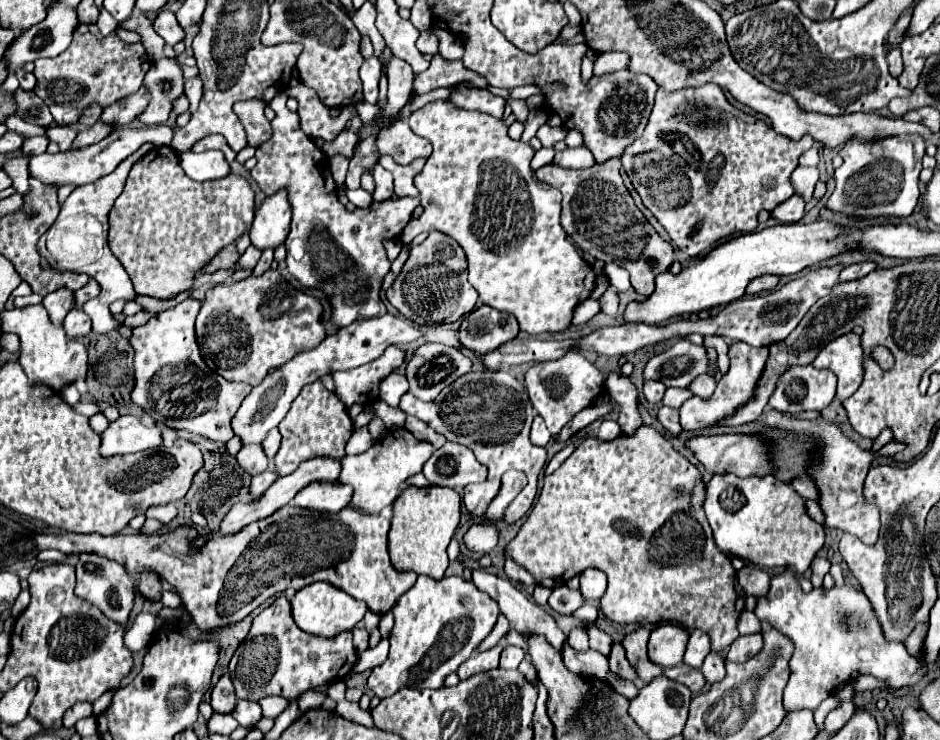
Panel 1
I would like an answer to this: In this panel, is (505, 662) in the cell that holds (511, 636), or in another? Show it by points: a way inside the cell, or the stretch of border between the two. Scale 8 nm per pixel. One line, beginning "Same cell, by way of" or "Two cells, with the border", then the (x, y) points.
Two cells, with the border (507, 646), (511, 645), (511, 647), (519, 647), (520, 649), (523, 649), (526, 656)

